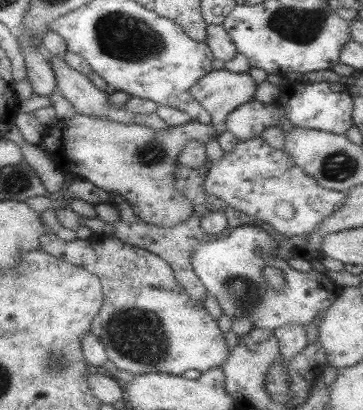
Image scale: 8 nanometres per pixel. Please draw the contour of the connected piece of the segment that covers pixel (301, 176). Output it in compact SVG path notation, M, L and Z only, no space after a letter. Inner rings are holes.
M261 136L238 142L234 151L224 153L220 161L210 164L203 185L208 193L221 198L230 208L260 218L284 236L310 234L325 218L342 208L347 195L320 186L314 177L296 166L288 152L272 148ZM280 204L294 210L292 218L282 218L276 214Z

